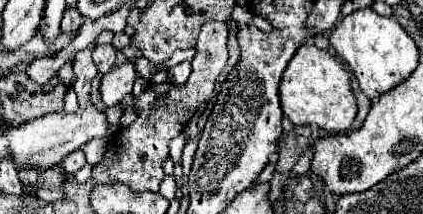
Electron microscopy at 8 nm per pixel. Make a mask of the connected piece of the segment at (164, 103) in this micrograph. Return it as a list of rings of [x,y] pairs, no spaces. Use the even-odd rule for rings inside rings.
[[[213,20],[201,28],[196,45],[199,54],[196,54],[191,62],[191,76],[185,84],[179,86],[171,82],[163,82],[163,84],[151,82],[143,90],[143,94],[139,94],[137,98],[129,94],[125,96],[125,100],[121,100],[121,110],[123,112],[133,110],[137,118],[133,120],[133,124],[121,128],[119,134],[115,134],[109,140],[105,156],[93,168],[93,174],[91,174],[93,182],[99,182],[99,184],[123,182],[135,192],[143,192],[143,190],[159,192],[159,184],[165,178],[163,162],[169,156],[171,138],[183,132],[183,128],[193,118],[201,102],[211,100],[217,76],[223,72],[227,64],[227,58],[229,58],[227,56],[227,34],[229,32],[227,31],[229,30],[225,22],[213,22]]]

